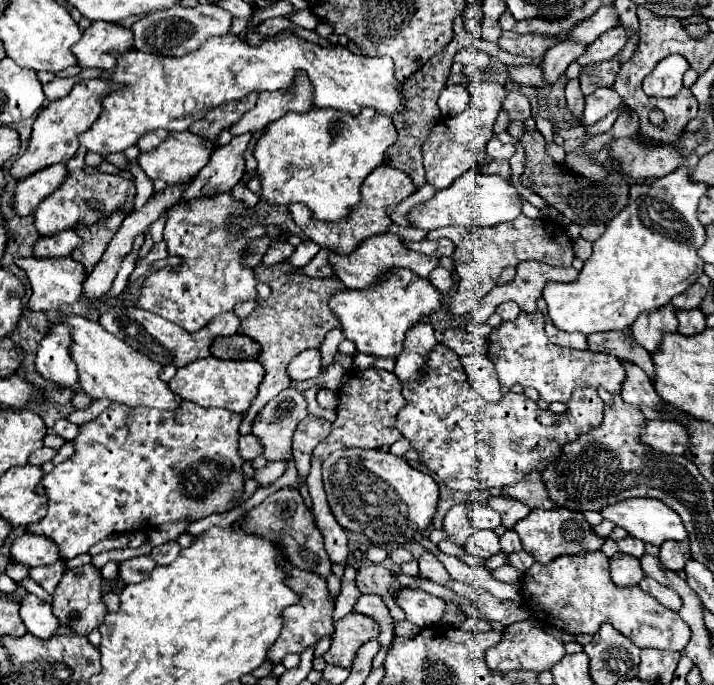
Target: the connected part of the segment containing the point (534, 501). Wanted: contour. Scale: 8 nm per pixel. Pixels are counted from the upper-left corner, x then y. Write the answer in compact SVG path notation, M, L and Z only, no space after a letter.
M532 472L532 474L528 474L524 480L520 480L520 482L512 484L512 486L504 488L502 494L516 498L516 500L528 504L530 508L544 508L544 510L558 508L558 506L550 500L548 490L546 490L546 486L544 486L544 482L542 482L542 476L540 476L538 472Z

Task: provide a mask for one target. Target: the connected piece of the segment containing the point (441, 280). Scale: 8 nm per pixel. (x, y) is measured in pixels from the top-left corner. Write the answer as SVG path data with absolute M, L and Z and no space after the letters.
M436 266L432 272L430 272L430 282L440 290L440 292L446 292L450 286L452 286L452 274L442 268L442 266Z

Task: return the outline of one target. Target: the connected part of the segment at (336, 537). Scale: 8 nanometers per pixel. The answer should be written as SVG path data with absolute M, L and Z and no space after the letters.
M312 458L312 468L306 478L308 492L312 498L312 514L316 518L316 526L324 538L324 546L328 550L328 556L332 562L340 562L346 566L346 556L348 556L348 538L344 528L336 522L334 514L330 512L330 506L326 502L326 492L322 488L322 462L320 458Z

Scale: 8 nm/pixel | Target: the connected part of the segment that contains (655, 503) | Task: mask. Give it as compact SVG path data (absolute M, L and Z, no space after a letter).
M628 498L628 500L622 500L622 502L616 502L616 504L608 504L600 510L602 518L604 520L610 520L614 522L616 526L624 528L630 536L634 538L640 538L642 542L646 544L654 544L654 546L662 546L666 540L688 540L688 534L684 532L684 524L680 520L680 516L664 506L660 500L656 498Z

